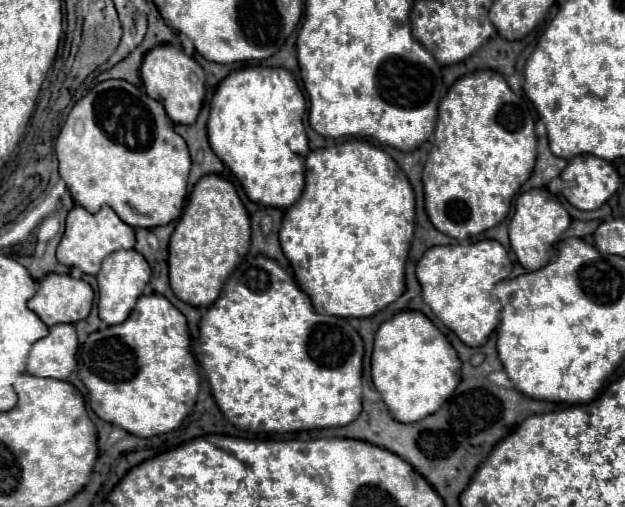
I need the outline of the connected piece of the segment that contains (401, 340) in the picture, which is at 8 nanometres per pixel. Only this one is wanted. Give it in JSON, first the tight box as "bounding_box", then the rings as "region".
{"bounding_box":[371,312,461,424],"region":[[[399,312],[383,322],[375,334],[371,378],[389,414],[403,424],[435,414],[461,380],[461,360],[447,338],[421,312]]]}

